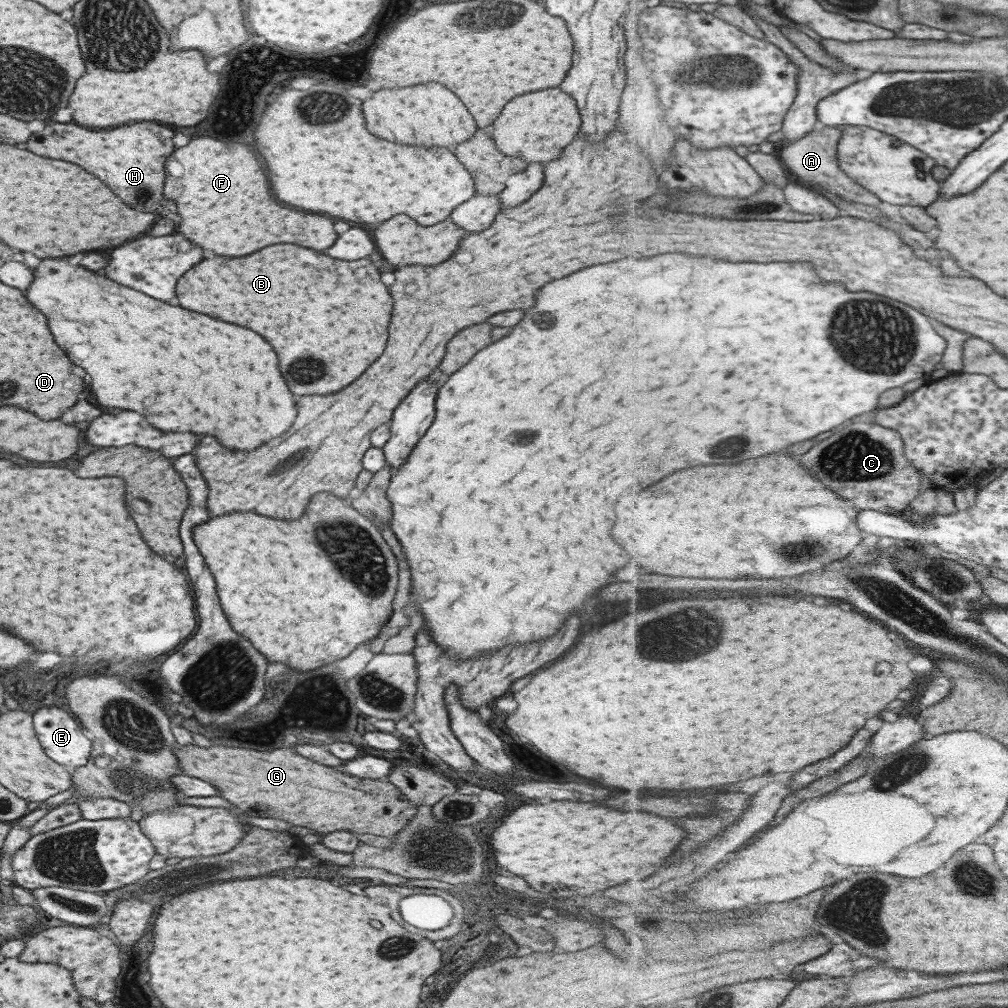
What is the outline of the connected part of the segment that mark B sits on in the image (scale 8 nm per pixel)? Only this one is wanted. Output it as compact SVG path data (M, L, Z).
M273 244L243 258L201 260L185 272L175 286L181 308L209 314L261 334L279 358L279 370L293 394L333 394L351 384L385 348L391 296L379 280L377 268L361 258L355 262L331 260L295 244Z

